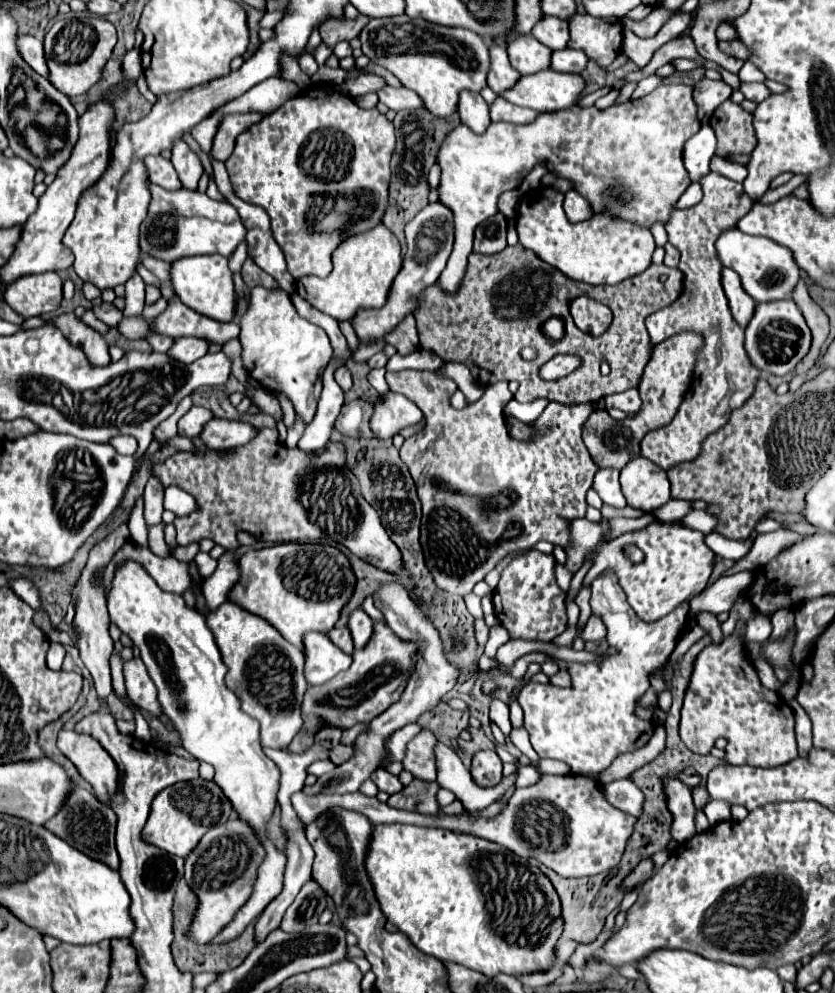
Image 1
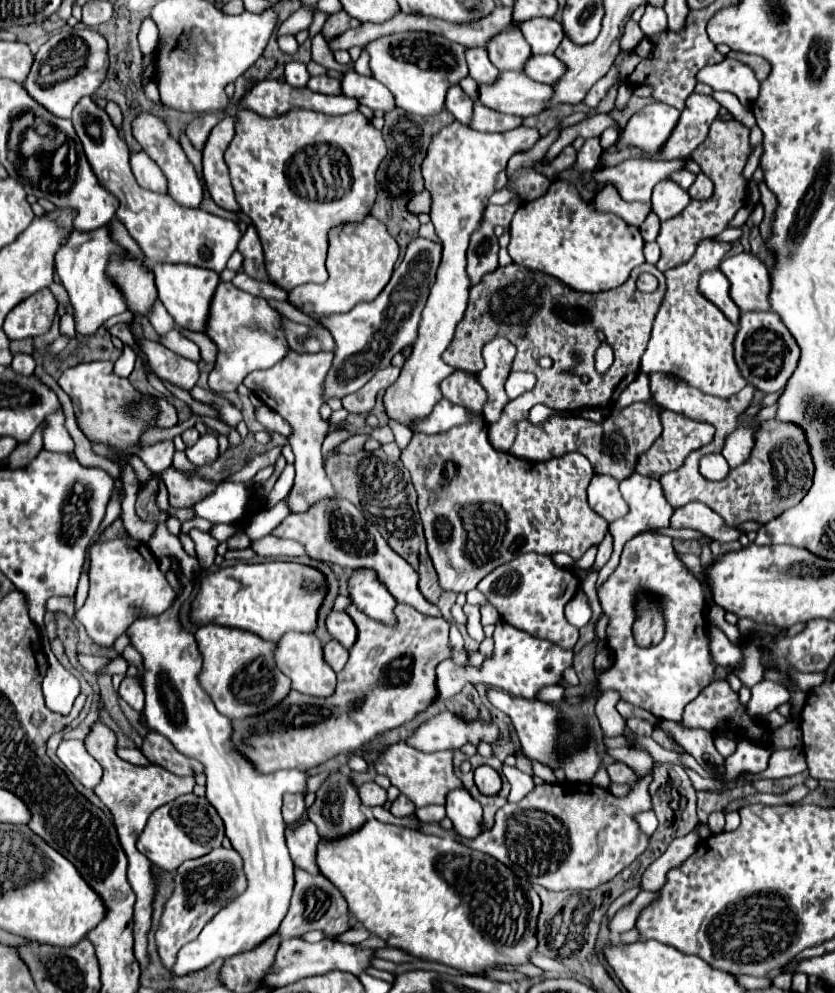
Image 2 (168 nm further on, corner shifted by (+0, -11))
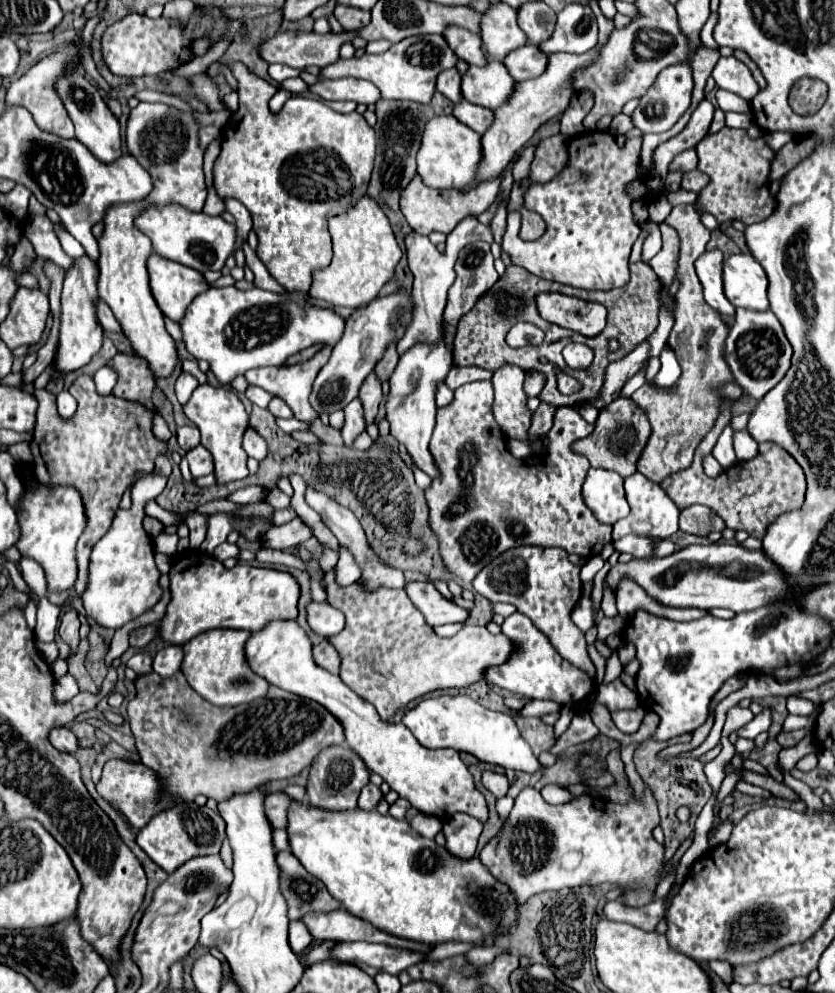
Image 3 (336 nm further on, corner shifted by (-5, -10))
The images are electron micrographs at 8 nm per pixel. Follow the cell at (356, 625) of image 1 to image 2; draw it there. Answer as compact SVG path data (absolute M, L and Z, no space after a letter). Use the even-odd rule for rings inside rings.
M328 612L326 616L328 634L338 640L344 648L350 648L356 642L356 626L346 612Z

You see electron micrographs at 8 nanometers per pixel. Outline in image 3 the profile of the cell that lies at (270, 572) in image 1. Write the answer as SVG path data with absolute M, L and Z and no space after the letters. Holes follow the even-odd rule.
M187 549L179 553L177 557L173 557L173 567L169 575L171 575L171 603L161 621L159 635L165 641L171 641L175 645L189 643L195 635L209 629L245 629L245 631L257 633L265 629L271 621L297 621L299 617L297 605L299 605L301 589L295 577L287 571L253 567L249 563L237 563L233 569L227 569L213 555L207 555L199 549Z

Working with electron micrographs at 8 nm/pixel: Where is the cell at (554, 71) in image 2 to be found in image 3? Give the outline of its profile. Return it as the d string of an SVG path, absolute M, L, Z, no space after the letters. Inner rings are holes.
M527 43L527 47L521 47L519 51L507 55L503 63L507 63L507 69L511 71L511 75L515 75L515 79L525 81L543 75L547 69L547 61L549 57L539 47Z

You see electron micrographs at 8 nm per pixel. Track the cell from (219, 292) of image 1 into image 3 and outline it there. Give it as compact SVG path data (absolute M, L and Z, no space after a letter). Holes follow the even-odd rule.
M155 253L151 255L151 261L147 261L147 269L151 275L151 291L159 309L165 317L177 323L183 321L185 309L191 301L209 289L209 283L199 271Z

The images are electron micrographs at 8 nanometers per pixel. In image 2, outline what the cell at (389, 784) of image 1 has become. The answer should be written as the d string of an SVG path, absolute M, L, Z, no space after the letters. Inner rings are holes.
M366 782L358 788L358 796L362 800L364 808L372 808L372 806L382 806L388 798L386 798L386 790L380 788L376 782Z

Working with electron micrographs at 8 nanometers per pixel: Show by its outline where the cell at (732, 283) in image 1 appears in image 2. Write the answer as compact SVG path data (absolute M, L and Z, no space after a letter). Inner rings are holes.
M710 270L710 272L702 272L700 276L700 292L702 296L706 296L714 306L718 306L722 310L722 314L732 322L738 324L740 318L740 310L736 308L736 304L730 300L728 294L728 280L720 270Z

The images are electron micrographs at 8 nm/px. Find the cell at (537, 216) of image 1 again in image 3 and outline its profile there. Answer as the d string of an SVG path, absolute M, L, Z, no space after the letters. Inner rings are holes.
M585 131L579 139L569 143L569 163L551 181L543 185L531 185L525 193L525 207L539 213L547 223L547 231L535 241L523 241L519 237L521 215L507 215L507 231L503 235L503 251L509 255L513 265L525 267L533 275L549 281L559 281L579 289L615 289L629 283L629 255L631 247L639 237L639 225L633 221L631 199L625 193L625 185L637 177L637 159L641 151L641 139L627 139L623 147L617 145L615 137L607 131Z

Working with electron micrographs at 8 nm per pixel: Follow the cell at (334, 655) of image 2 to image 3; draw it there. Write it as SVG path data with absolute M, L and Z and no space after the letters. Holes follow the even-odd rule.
M323 639L317 647L313 647L313 657L315 657L315 663L319 667L323 667L323 669L327 669L329 673L335 673L335 675L339 673L339 663L341 663L339 653L327 639Z

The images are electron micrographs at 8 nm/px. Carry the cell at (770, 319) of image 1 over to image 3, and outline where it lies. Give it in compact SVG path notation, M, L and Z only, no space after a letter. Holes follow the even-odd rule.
M737 309L725 341L725 353L727 365L741 389L755 399L763 399L789 371L793 349L773 311L759 313L751 309Z

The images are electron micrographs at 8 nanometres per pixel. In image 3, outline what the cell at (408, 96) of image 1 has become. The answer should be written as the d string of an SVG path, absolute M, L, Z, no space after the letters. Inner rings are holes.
M319 79L315 85L309 87L311 93L317 93L323 99L331 101L355 101L363 105L377 103L381 99L379 89L371 81L361 79Z

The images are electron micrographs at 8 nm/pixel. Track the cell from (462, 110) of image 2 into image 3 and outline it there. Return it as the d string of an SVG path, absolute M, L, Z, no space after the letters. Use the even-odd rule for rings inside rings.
M457 69L451 71L443 71L437 79L437 91L443 93L447 99L451 99L453 103L463 101L463 93L461 93L461 75L457 73Z

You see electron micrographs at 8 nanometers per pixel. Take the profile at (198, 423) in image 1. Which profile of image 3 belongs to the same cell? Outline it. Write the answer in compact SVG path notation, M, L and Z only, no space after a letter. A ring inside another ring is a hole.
M185 425L185 427L179 427L177 429L177 441L181 445L183 451L189 451L193 447L197 447L201 443L201 435L199 435L199 429L193 427L193 425Z

